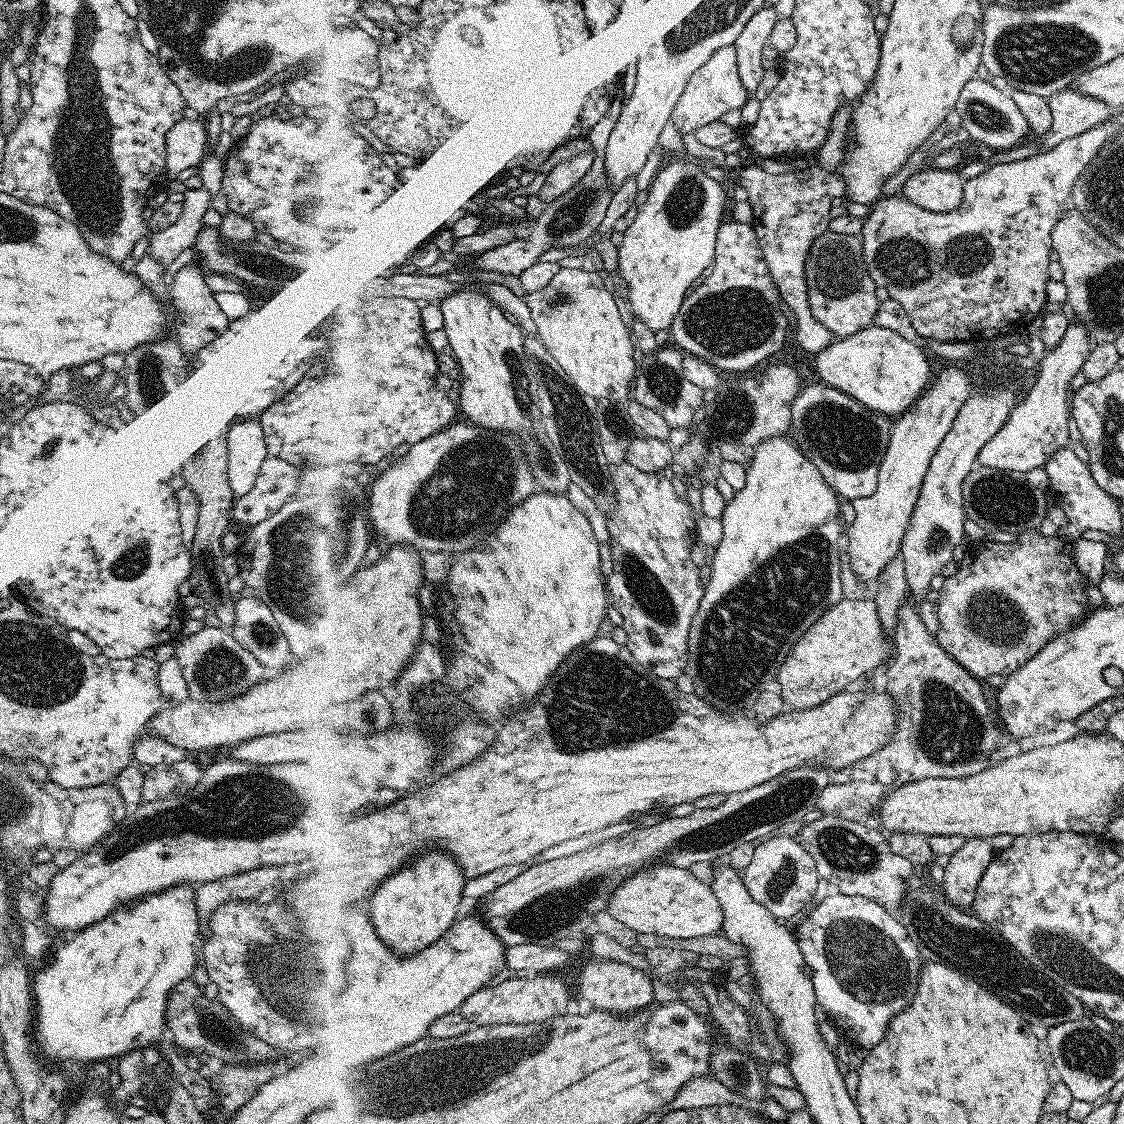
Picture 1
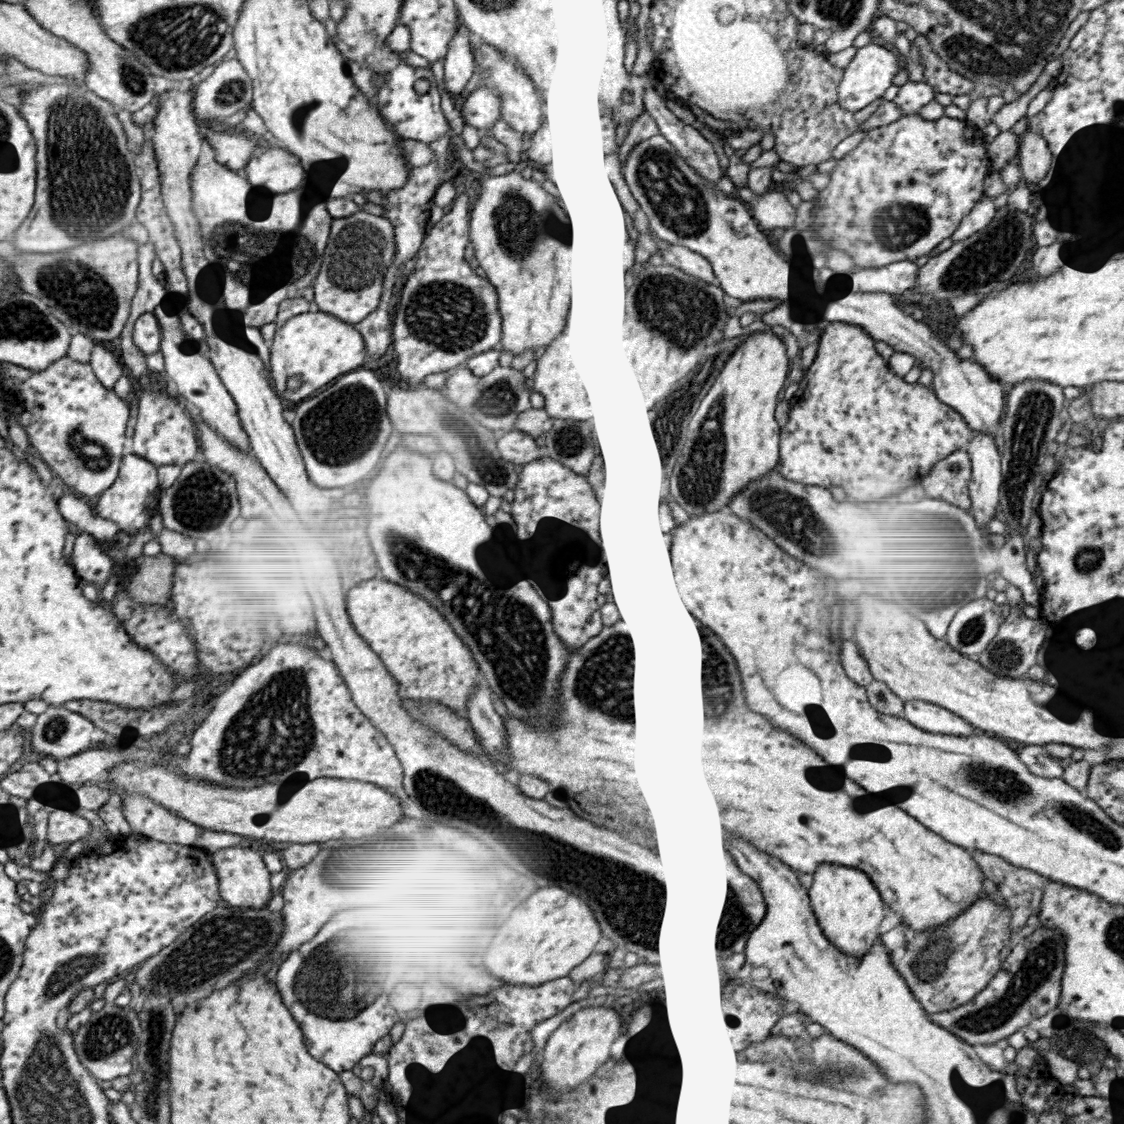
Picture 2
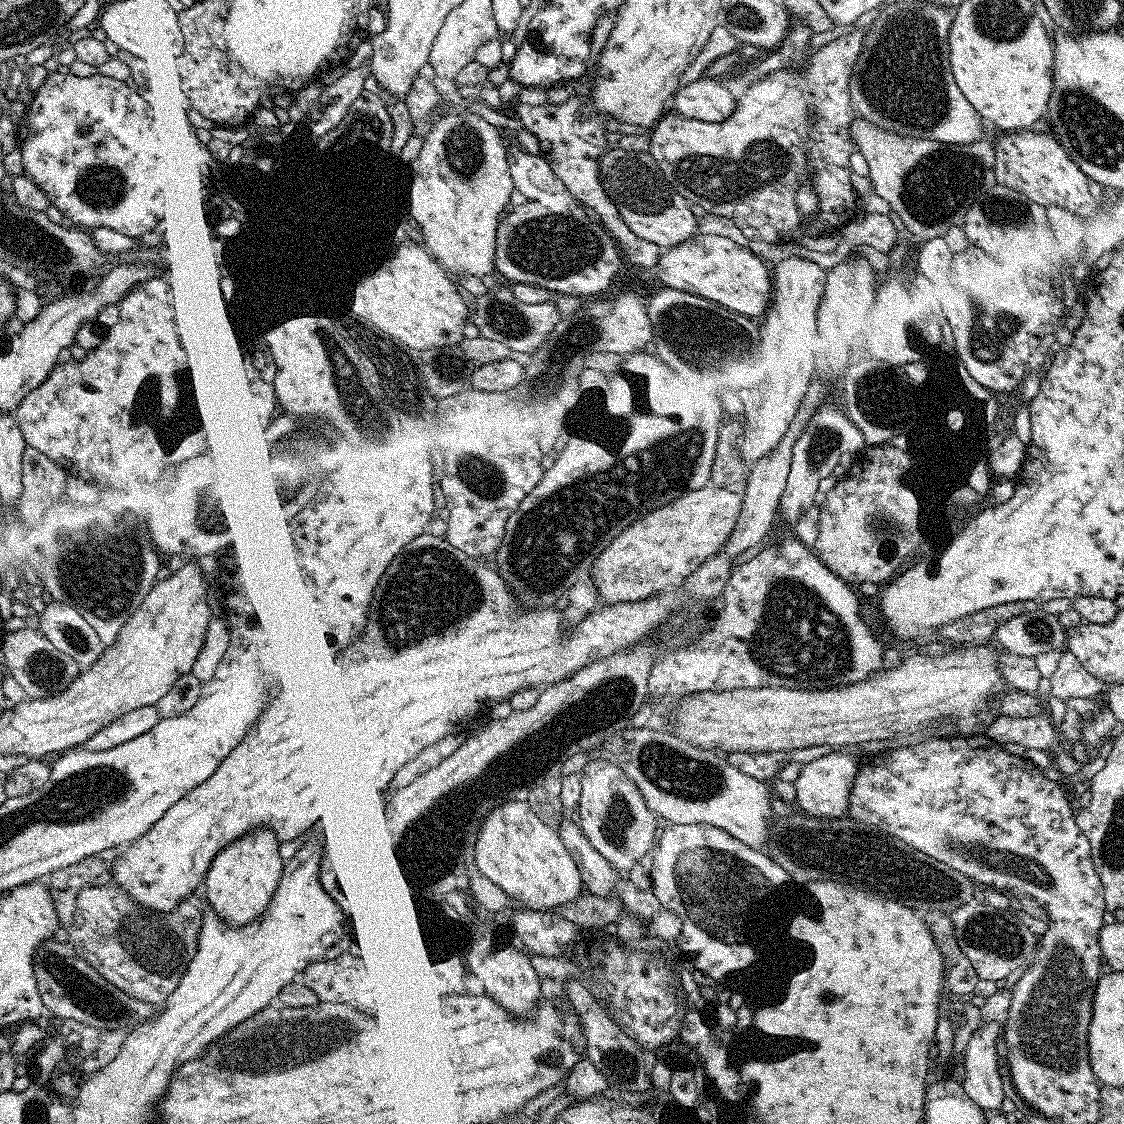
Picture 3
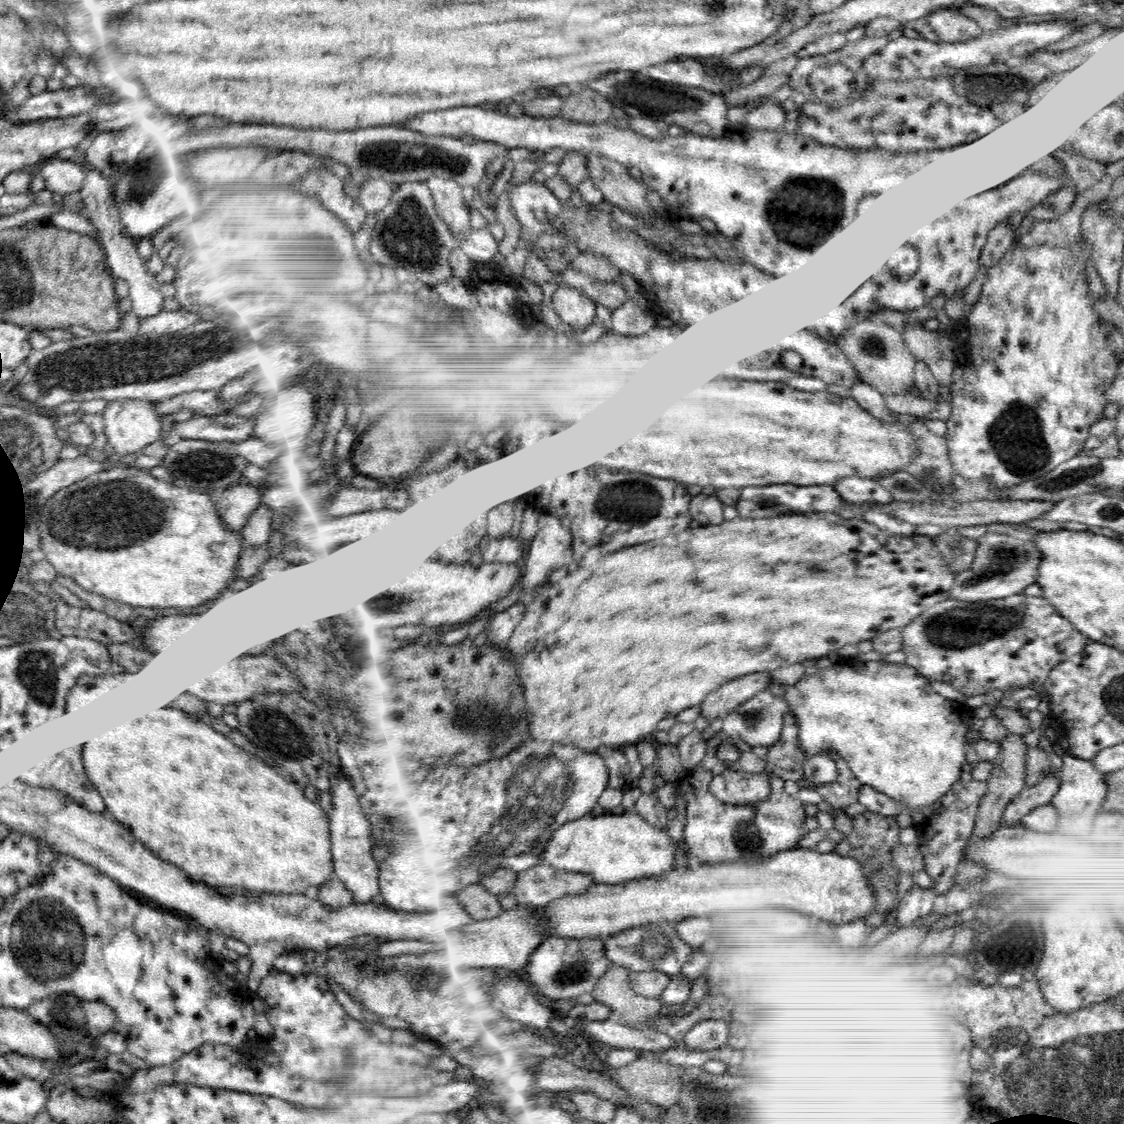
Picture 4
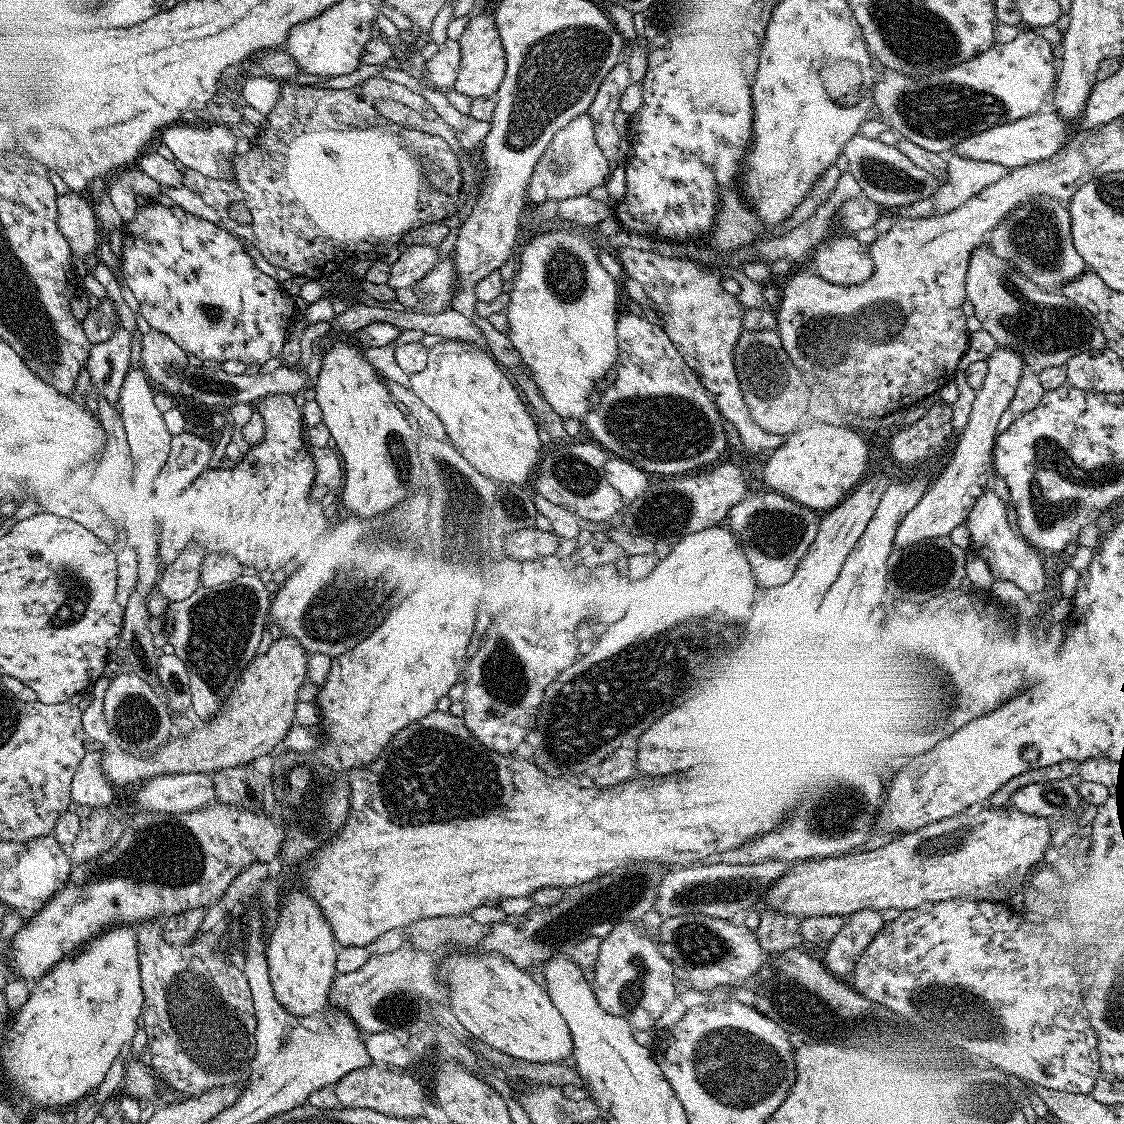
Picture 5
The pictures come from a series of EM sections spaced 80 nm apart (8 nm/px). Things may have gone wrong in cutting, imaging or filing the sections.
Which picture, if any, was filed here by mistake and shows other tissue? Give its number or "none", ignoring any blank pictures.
4

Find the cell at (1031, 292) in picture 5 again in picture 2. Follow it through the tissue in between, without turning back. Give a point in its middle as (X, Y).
(90, 290)

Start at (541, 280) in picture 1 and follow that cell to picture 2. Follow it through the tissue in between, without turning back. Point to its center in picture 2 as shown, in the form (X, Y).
(681, 258)

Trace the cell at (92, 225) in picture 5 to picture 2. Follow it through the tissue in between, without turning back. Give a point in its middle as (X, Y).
(1032, 159)

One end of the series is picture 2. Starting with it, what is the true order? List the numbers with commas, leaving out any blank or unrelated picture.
2, 3, 1, 5

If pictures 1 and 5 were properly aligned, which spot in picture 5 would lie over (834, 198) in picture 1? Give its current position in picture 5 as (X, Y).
(734, 284)

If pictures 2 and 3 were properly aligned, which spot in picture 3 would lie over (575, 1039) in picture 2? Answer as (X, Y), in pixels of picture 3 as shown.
(515, 980)

